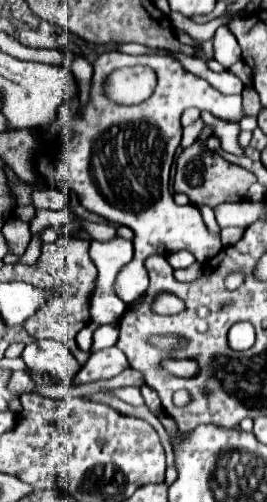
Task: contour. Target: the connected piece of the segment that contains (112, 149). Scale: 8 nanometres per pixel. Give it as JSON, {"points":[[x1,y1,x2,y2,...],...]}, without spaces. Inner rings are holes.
{"points":[[118,51,102,53,94,63,92,93,86,109,80,109,78,101,72,109,62,105,58,121,48,127,48,135,58,135,60,139,58,159,56,145,40,143,40,149,34,153,34,169,46,181,74,191,88,211,94,211,106,217,110,223,126,225,134,231,134,259,122,268,114,283,118,297,128,305,148,289,149,276,145,268,148,255,170,255,174,251,190,249,196,255,198,263,204,263,222,249,220,239,206,229,202,215,194,205,180,207,172,199,150,199,150,195,154,193,168,193,168,189,148,191,148,187,168,187,172,157,182,139,180,117,188,107,218,111,218,119,234,123,244,117,240,95,222,95,206,79,188,73,174,57,134,57],[130,63,140,63,154,69,154,73,158,75,154,93,140,105,120,105,112,99,106,99,106,77,114,69,126,67]]}

